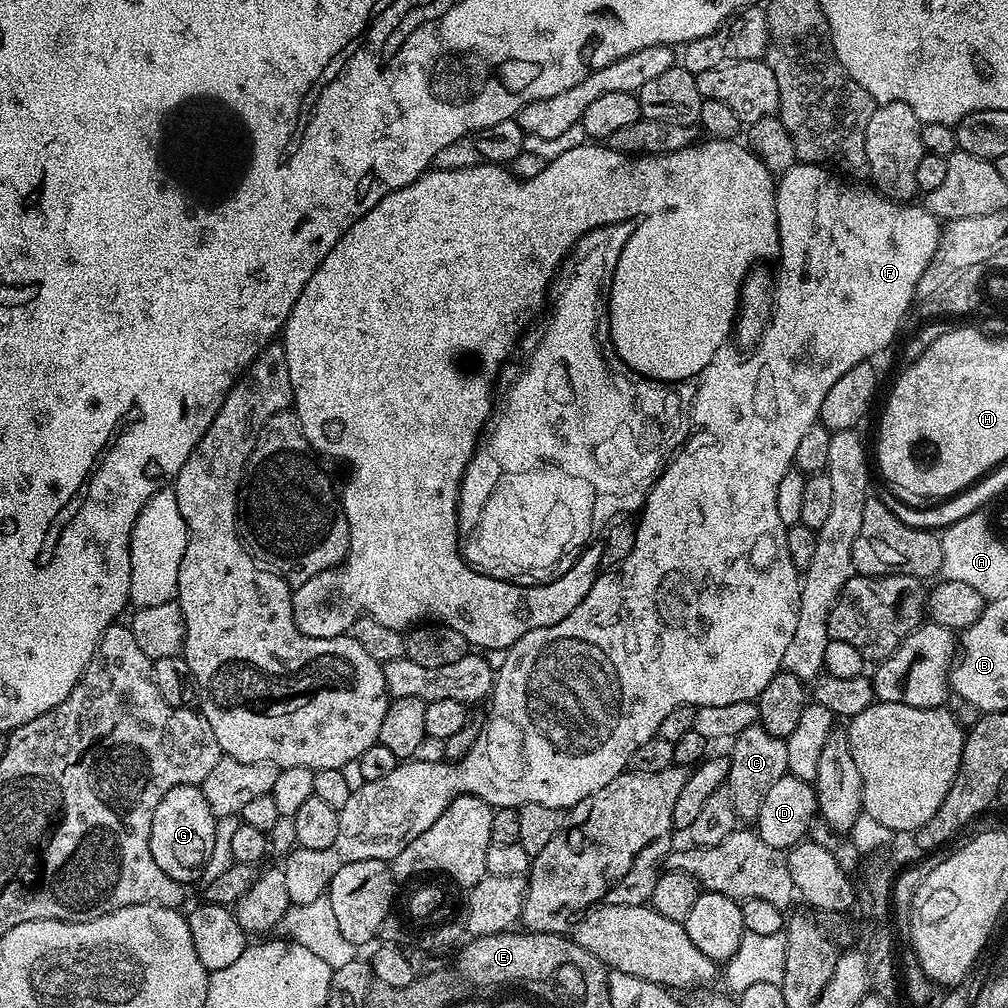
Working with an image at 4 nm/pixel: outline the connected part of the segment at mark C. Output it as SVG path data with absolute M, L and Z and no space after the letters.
M759 723L742 730L731 741L732 752L728 761L728 783L730 802L734 802L734 810L741 821L755 822L762 810L762 798L766 798L766 790L778 782L778 778L788 775L786 762L786 746L781 737L767 732Z

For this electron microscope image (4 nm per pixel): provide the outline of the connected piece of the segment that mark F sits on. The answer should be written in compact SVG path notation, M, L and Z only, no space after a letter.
M796 162L792 168L785 170L783 175L779 177L776 186L776 200L777 232L780 235L780 250L778 255L780 277L777 275L774 280L775 304L772 308L772 312L776 316L776 324L772 324L772 328L768 328L768 336L764 336L764 344L760 344L760 352L756 352L756 360L748 360L748 364L744 364L744 368L724 368L724 360L716 360L716 364L712 364L712 368L707 368L708 376L704 376L704 388L700 388L700 400L696 400L696 421L700 424L700 432L696 435L696 439L692 440L692 444L688 444L688 448L684 448L684 456L680 456L680 460L676 460L676 464L672 464L672 472L668 472L668 476L664 476L664 480L660 480L660 484L656 484L656 492L652 492L652 500L646 501L644 508L648 511L648 516L638 516L635 546L627 549L624 561L619 564L618 570L601 571L594 582L594 586L590 586L590 594L586 594L584 601L569 616L562 618L562 622L558 622L554 626L530 630L530 634L526 634L518 642L514 642L511 648L503 653L504 661L501 662L500 668L498 664L494 672L494 683L490 697L492 709L488 712L488 721L486 719L483 721L482 730L478 734L474 746L470 746L470 750L464 757L455 762L441 762L438 764L434 762L422 762L415 758L397 763L395 770L387 778L381 778L379 782L364 782L360 790L353 792L350 802L346 802L346 806L342 806L338 810L340 813L340 817L338 818L338 838L334 838L334 846L326 846L326 850L318 850L317 852L308 852L304 848L297 846L283 857L284 864L282 863L282 871L286 878L286 894L293 905L314 902L314 898L325 895L328 891L328 884L334 878L336 871L350 862L366 862L367 860L387 860L391 862L395 860L398 853L406 850L406 846L410 842L414 842L414 838L418 838L418 834L430 830L430 826L434 826L434 822L438 822L442 810L446 810L446 806L450 806L450 802L455 796L477 796L485 800L486 803L491 804L493 809L514 808L519 810L523 804L541 804L542 806L554 806L555 808L571 810L578 802L591 800L593 794L606 786L606 782L614 782L614 778L618 778L618 774L626 771L632 763L634 750L638 746L642 746L642 742L650 742L650 738L658 735L662 726L662 718L666 718L666 714L670 714L670 710L674 710L674 706L694 704L697 708L700 708L704 706L730 706L731 703L736 702L759 701L762 690L766 690L770 678L777 676L784 667L786 646L790 646L790 638L794 638L794 626L798 626L798 606L800 605L800 582L802 576L794 566L794 562L790 562L790 549L786 547L786 534L788 530L782 522L782 518L778 518L778 482L782 482L782 477L795 465L798 446L802 443L802 438L806 435L806 430L810 430L810 426L818 423L820 411L822 410L822 401L826 398L826 393L830 391L830 386L834 386L834 382L838 382L838 378L842 378L842 374L846 374L846 370L871 361L873 358L876 358L872 356L886 351L895 342L896 335L900 332L900 323L903 322L904 315L908 312L908 307L911 306L912 300L915 301L917 299L916 287L918 286L918 282L922 278L922 274L926 274L926 268L930 266L930 262L940 245L941 221L937 220L934 214L930 214L927 208L916 202L890 200L887 196L880 195L879 192L873 190L871 187L868 187L869 189L859 188L856 184L859 183L849 182L827 167L819 164L805 164L803 162Z

